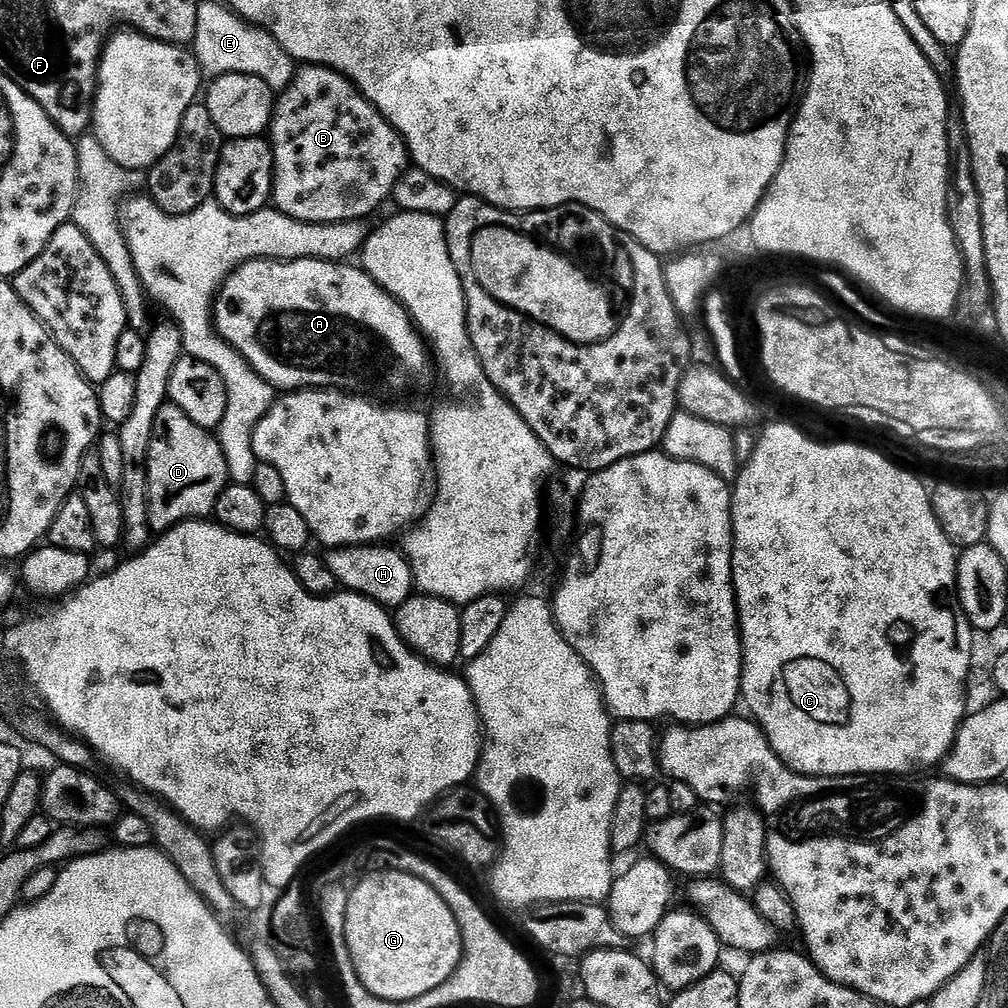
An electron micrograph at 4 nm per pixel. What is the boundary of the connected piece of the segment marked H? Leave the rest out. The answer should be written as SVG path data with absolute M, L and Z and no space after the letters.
M378 543L331 549L326 559L330 570L334 570L337 585L341 589L357 592L359 596L364 596L389 610L402 607L414 594L418 576L414 571L414 565L408 561L408 557L399 547L388 547L392 546Z

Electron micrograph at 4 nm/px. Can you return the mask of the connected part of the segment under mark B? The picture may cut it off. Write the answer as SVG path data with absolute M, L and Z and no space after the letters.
M320 64L297 67L290 86L279 93L276 109L272 112L270 143L276 167L272 181L274 207L290 218L311 224L342 224L346 220L360 222L371 212L379 213L410 167L408 144L399 130L347 76Z

